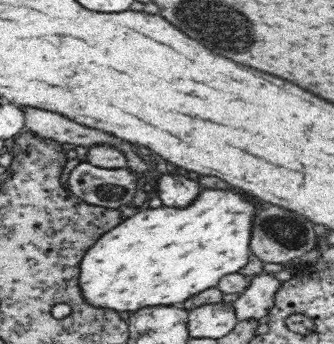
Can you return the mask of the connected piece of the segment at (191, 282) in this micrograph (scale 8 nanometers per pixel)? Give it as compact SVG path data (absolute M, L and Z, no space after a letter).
M201 189L189 207L145 209L128 217L105 233L83 257L79 271L79 286L87 302L97 307L119 311L137 311L139 307L182 305L193 295L211 289L221 277L239 273L249 263L249 241L253 219L259 207L249 195L237 189Z

